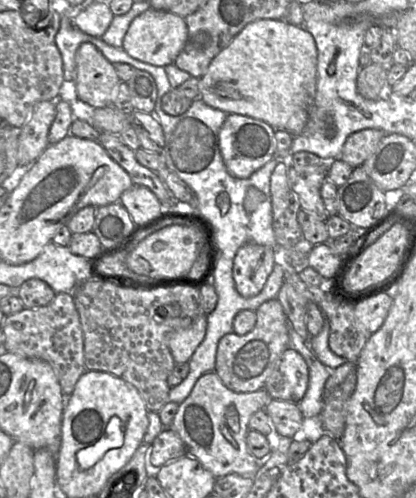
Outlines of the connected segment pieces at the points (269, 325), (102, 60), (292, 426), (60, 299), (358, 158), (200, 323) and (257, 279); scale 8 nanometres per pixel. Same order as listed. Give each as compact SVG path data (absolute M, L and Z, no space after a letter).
M279 300L265 301L255 312L256 323L250 332L245 335L228 333L218 343L214 372L228 389L237 393L264 389L276 361L289 347L289 321Z
M89 42L79 46L75 60L75 84L79 99L94 108L112 105L114 92L122 82L114 65Z
M270 399L264 410L274 429L284 437L292 438L302 425L303 415L297 403Z
M57 293L45 306L24 307L17 313L7 315L1 323L1 328L5 336L3 350L23 358L36 358L48 362L57 376L62 393L68 398L86 371L83 330L72 294Z
M364 129L351 134L344 143L341 159L353 168L361 166L386 134L379 129Z
M199 315L192 324L167 334L167 345L176 364L188 363L206 334L207 315Z
M247 243L241 246L234 258L232 275L238 293L251 298L264 287L275 263L278 247Z

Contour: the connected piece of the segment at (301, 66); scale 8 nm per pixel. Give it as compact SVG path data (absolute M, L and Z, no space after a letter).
M258 19L247 24L211 61L206 73L199 79L199 97L210 107L219 109L227 114L241 114L262 120L275 130L281 129L289 132L292 136L300 135L307 123L310 106L314 103L317 83L317 47L310 32L303 26L289 24L285 20Z

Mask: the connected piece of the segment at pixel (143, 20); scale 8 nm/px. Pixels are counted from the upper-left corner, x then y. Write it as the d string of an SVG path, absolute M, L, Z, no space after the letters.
M150 7L132 20L123 39L122 47L129 56L139 61L164 67L173 64L183 50L187 37L188 28L185 18Z

